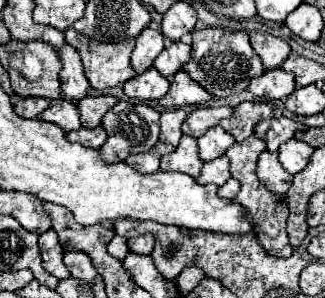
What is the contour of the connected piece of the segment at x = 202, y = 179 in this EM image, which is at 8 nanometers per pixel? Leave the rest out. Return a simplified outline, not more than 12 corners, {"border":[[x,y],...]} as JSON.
{"border":[[225,155],[203,163],[197,183],[219,187],[229,177]]}

